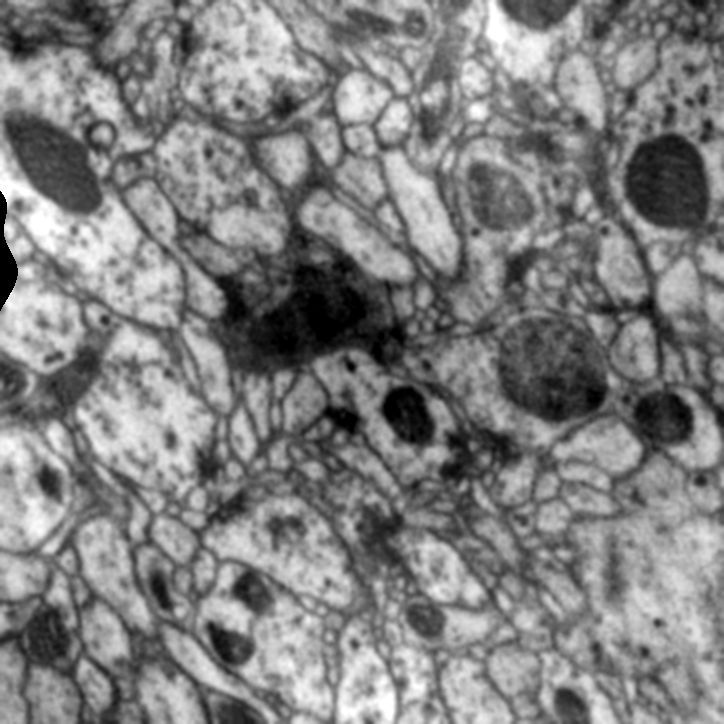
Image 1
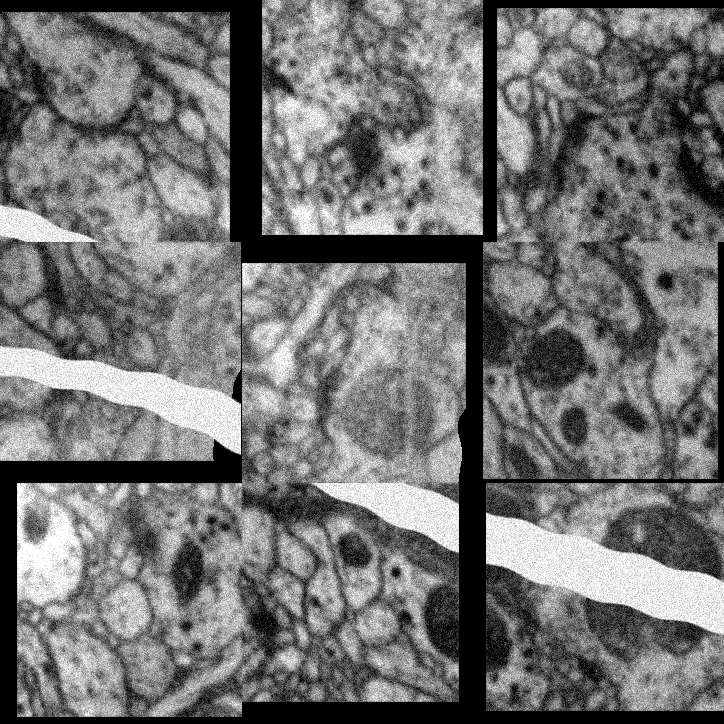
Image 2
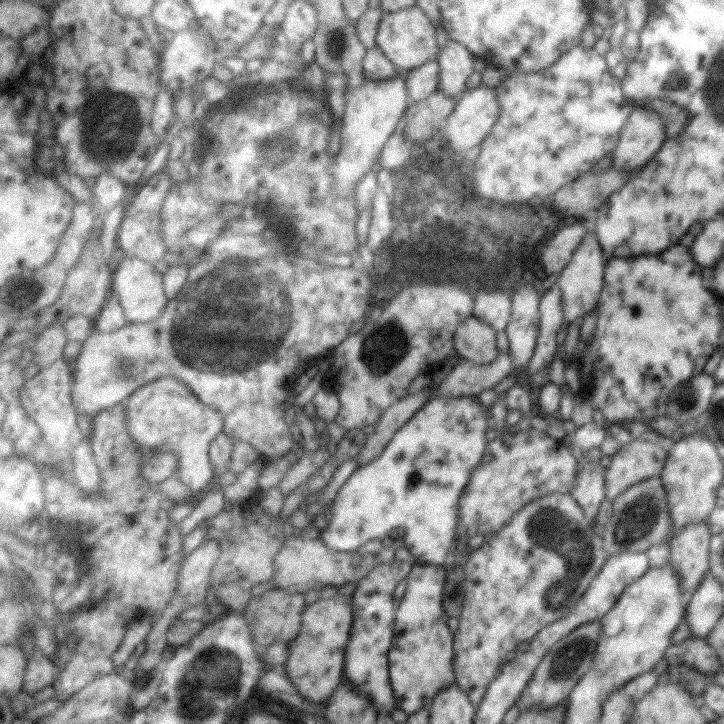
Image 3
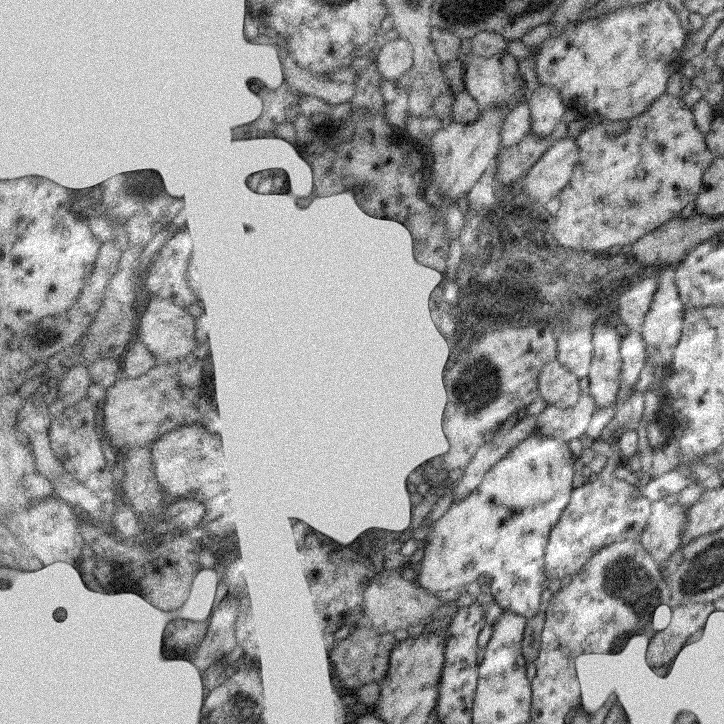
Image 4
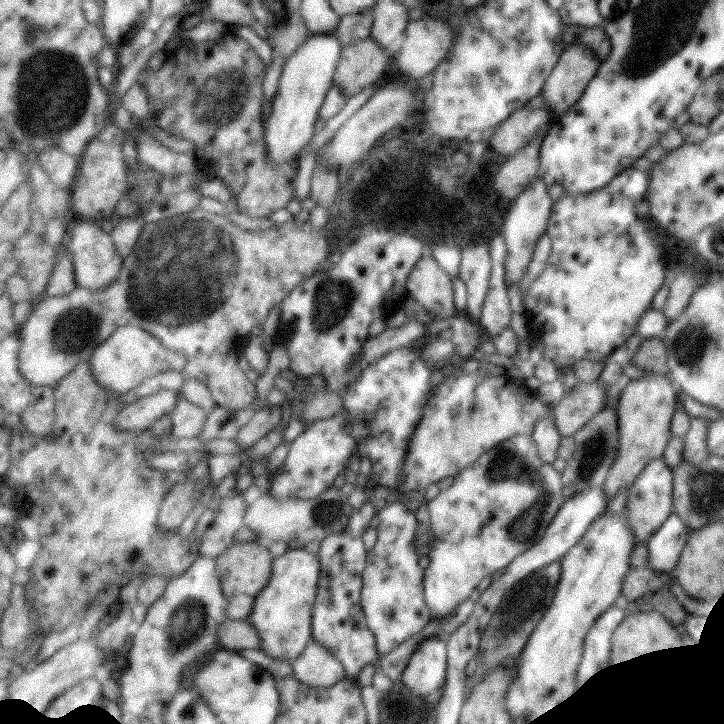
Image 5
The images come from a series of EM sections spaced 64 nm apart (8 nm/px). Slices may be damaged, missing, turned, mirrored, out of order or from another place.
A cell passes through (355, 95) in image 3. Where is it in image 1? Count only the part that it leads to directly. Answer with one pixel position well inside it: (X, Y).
(415, 195)

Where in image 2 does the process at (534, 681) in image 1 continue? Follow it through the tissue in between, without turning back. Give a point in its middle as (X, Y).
(148, 670)

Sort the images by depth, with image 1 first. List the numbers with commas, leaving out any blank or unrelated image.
1, 5, 3, 4, 2

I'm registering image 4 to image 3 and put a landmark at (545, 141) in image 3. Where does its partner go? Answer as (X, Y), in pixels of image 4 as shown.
(627, 192)

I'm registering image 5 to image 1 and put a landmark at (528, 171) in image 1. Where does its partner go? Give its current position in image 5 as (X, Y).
(188, 75)

